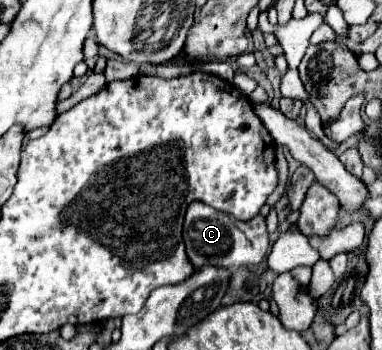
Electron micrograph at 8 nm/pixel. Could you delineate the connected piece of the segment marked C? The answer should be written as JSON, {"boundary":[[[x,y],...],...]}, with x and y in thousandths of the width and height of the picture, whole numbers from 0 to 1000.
{"boundary":[[[503,577],[482,617],[476,680],[487,697],[487,726],[508,766],[529,766],[539,754],[586,766],[586,771],[623,771],[628,760],[665,760],[691,743],[707,709],[707,680],[696,657],[691,617],[665,617],[660,629],[623,629],[592,606],[576,606],[545,583]]]}

